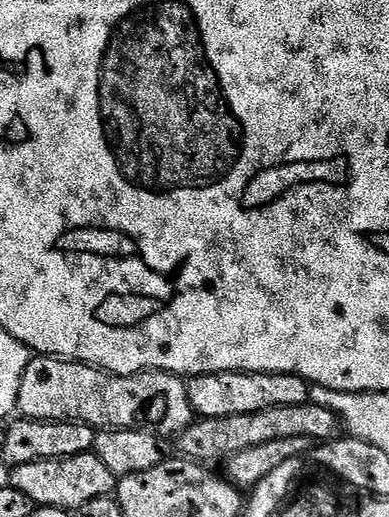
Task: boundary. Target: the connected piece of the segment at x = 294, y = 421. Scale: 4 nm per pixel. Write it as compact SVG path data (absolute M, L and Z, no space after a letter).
M314 404L300 405L299 407L271 407L267 411L255 411L247 415L227 415L219 419L203 417L194 420L176 438L177 449L182 458L198 463L213 463L209 461L218 461L224 463L230 457L235 456L239 451L247 451L247 447L259 447L259 443L275 443L279 439L303 439L306 437L311 443L324 443L326 441L336 441L342 436L343 424L340 417L337 417L335 411L327 407L321 407Z

